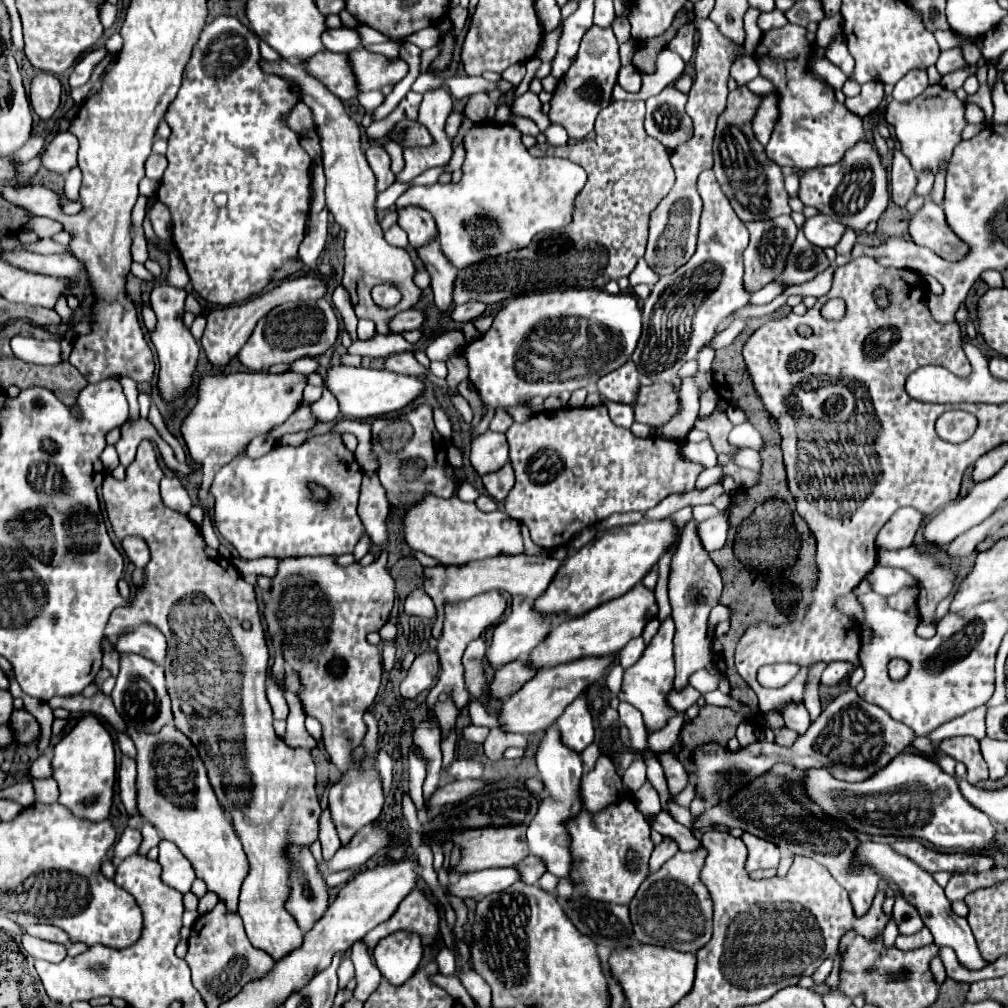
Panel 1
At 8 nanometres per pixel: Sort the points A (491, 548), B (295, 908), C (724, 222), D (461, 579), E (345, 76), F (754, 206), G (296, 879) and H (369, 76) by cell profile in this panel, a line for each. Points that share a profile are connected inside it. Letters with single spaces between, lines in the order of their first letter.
A
B G
C
D
E
F
H

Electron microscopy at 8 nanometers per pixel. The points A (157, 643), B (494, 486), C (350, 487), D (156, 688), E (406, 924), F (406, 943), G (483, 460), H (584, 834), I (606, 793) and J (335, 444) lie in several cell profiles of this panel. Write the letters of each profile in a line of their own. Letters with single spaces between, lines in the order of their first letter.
A
B
C J
D
E
F
G
H
I

